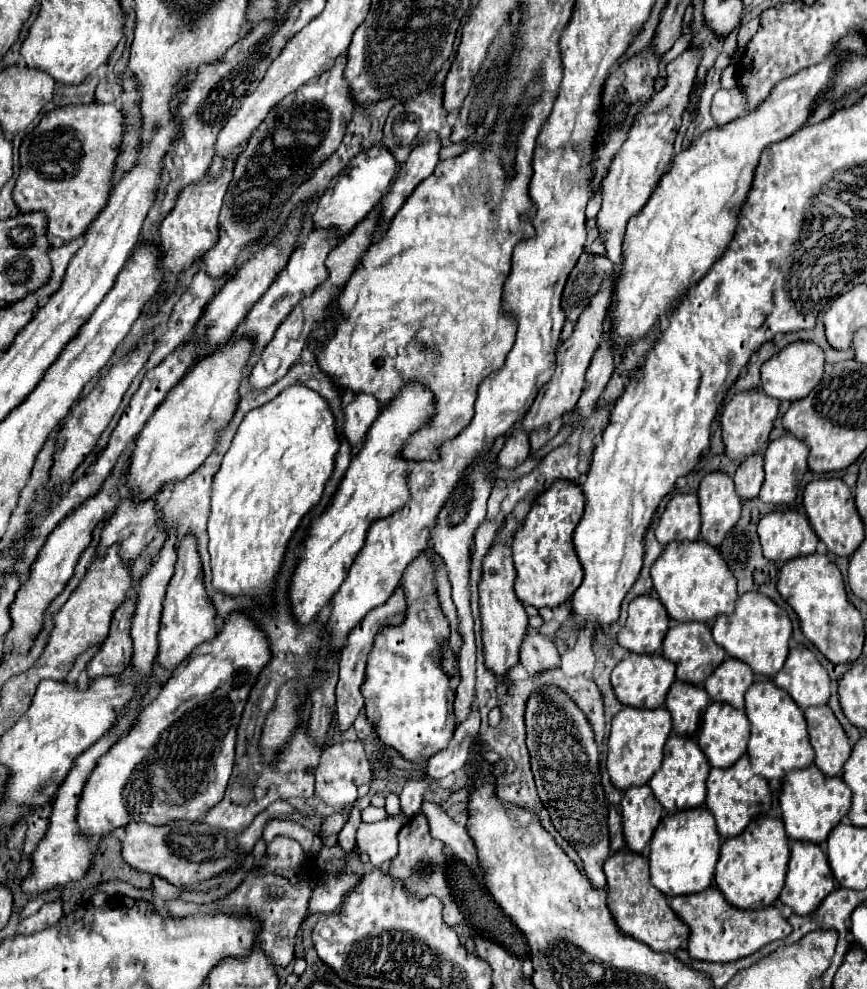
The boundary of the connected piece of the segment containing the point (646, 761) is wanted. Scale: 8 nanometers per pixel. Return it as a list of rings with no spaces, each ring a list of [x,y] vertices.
[[[623,708],[611,724],[611,734],[607,740],[607,772],[611,776],[611,784],[619,790],[627,790],[631,786],[647,784],[661,768],[663,748],[671,734],[671,716],[665,708],[655,710],[639,710],[639,708]]]

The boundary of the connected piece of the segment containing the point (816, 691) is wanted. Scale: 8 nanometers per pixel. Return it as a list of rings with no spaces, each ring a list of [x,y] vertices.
[[[805,646],[791,648],[785,666],[771,680],[775,686],[785,690],[801,710],[829,702],[827,670]]]

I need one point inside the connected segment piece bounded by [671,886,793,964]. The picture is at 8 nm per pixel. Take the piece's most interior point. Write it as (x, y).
(720, 932)

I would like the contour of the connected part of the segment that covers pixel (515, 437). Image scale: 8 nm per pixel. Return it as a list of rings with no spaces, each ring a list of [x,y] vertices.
[[[517,426],[513,430],[513,434],[507,438],[507,442],[501,448],[501,452],[499,452],[499,466],[501,468],[519,466],[521,462],[527,460],[529,450],[531,450],[529,448],[529,434],[521,426]]]

